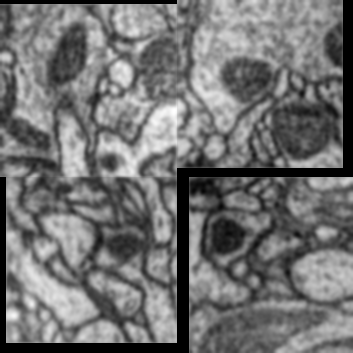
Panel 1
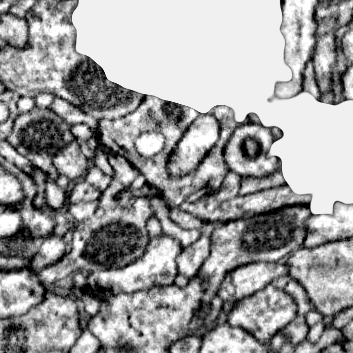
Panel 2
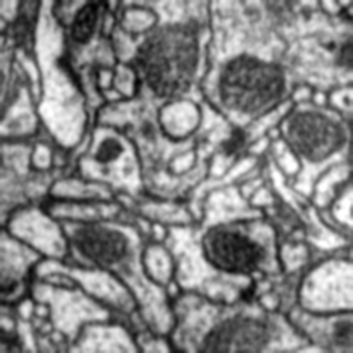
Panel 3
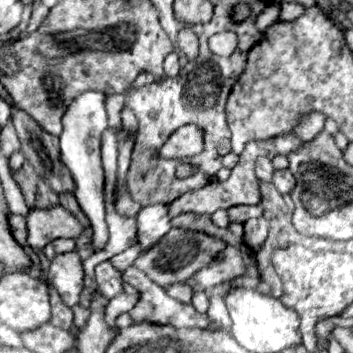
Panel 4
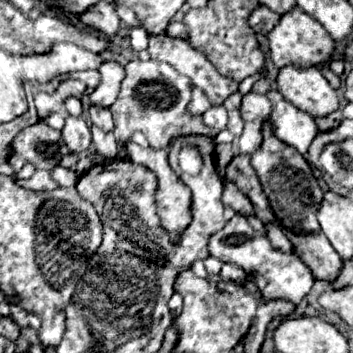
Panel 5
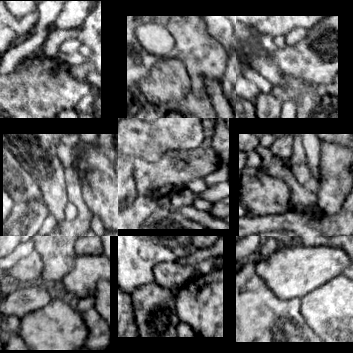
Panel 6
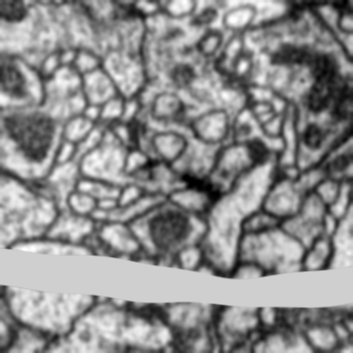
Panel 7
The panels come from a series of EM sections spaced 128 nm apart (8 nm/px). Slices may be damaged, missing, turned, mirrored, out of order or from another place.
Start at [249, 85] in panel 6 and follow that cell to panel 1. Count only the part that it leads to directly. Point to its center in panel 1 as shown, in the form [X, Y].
[282, 83]

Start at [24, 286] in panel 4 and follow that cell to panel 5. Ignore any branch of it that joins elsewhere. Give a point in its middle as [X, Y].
[298, 38]

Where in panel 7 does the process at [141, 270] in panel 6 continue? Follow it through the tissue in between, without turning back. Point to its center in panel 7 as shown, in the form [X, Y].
[224, 216]

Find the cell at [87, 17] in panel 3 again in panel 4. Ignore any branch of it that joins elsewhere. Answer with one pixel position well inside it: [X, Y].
[107, 33]

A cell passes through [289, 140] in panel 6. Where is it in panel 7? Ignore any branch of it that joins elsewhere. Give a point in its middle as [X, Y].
[77, 128]

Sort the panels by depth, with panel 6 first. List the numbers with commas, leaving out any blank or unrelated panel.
6, 7, 4, 1, 3, 2, 5

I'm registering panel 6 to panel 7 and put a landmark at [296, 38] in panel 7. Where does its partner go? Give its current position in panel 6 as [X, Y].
[34, 63]

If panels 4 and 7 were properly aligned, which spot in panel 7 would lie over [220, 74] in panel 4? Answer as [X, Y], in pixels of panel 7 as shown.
[166, 56]

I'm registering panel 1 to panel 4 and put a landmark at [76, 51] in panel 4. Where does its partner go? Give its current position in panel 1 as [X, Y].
[47, 99]

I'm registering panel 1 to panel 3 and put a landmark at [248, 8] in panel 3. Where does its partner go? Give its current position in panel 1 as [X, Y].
[236, 1]

